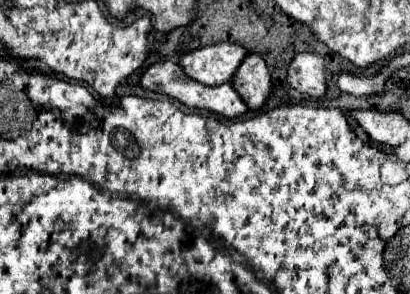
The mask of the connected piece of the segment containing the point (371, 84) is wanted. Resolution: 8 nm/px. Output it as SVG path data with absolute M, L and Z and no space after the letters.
M346 71L336 75L336 85L344 93L350 93L350 95L356 95L356 97L382 93L384 83L386 83L386 73L384 71L380 71L376 75L370 75L370 77L358 77L358 75L352 75L352 73L346 73Z

